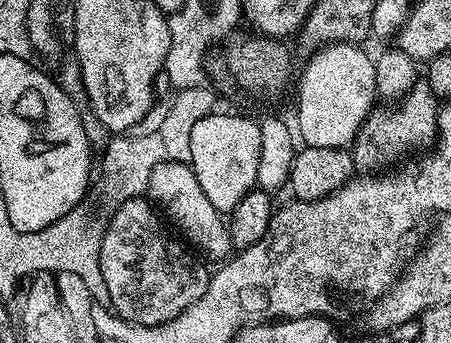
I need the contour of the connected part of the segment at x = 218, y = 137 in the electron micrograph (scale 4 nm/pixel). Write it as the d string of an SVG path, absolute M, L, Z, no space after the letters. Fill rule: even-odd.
M219 112L201 118L192 127L189 164L199 186L205 188L207 202L211 202L217 212L228 214L235 206L239 206L245 195L254 191L257 183L255 171L259 165L261 126L256 119L253 121L245 116L228 116L225 112Z

